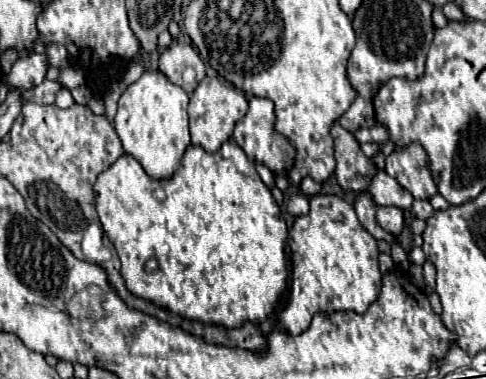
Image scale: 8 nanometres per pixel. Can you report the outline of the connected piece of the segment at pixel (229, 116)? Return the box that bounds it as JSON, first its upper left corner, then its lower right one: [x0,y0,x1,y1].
[189,76,247,153]

